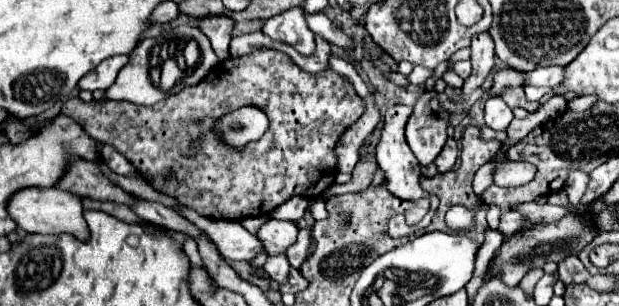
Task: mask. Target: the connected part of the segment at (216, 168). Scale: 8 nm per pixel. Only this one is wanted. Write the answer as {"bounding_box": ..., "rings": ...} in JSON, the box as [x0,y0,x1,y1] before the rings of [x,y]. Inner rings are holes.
{"bounding_box":[62,49,364,219],"rings":[[[256,49],[250,55],[230,57],[218,63],[202,83],[184,87],[180,93],[150,107],[114,101],[84,103],[74,97],[62,105],[62,113],[82,123],[86,133],[96,141],[116,147],[156,191],[174,197],[178,203],[196,209],[208,219],[246,219],[268,215],[294,195],[306,199],[320,197],[336,177],[336,143],[344,131],[362,117],[364,101],[356,95],[352,83],[332,69],[312,75],[302,71],[286,53]],[[244,105],[262,109],[270,119],[270,127],[256,143],[230,147],[222,143],[212,129],[220,117]]]}

